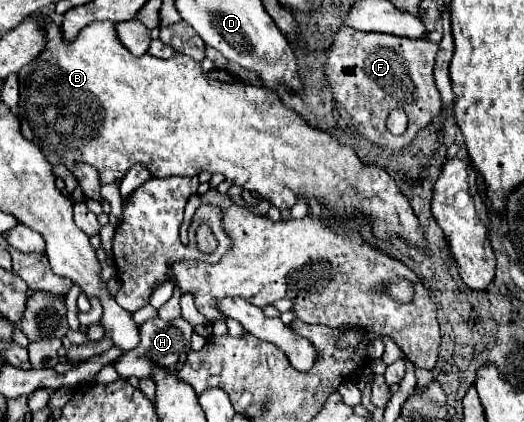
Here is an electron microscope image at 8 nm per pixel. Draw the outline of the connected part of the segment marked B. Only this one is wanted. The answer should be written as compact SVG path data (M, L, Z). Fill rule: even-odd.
M43 17L41 19L41 29L45 33L45 39L47 39L47 45L45 49L27 65L23 67L23 71L19 71L19 109L17 109L17 117L21 121L21 133L25 139L29 139L31 143L39 145L41 151L45 151L49 163L61 163L65 167L69 167L75 159L77 161L85 161L89 165L93 165L97 171L99 171L99 177L101 177L101 185L107 185L107 183L115 183L119 179L123 179L123 175L129 171L129 167L133 167L135 163L143 163L145 167L149 167L151 175L153 177L171 177L171 175L197 175L201 171L207 171L207 173L223 173L231 183L235 185L241 185L243 189L247 191L257 191L261 199L269 199L275 207L279 209L285 209L285 207L293 207L293 203L297 201L299 195L303 195L307 201L311 197L317 197L319 201L327 201L331 205L331 209L335 211L337 217L343 217L343 215L351 215L355 211L361 211L365 213L371 221L373 221L373 233L377 239L389 239L391 235L399 235L403 239L407 239L409 243L417 245L417 247L425 247L425 241L423 241L423 231L419 229L419 223L411 211L411 205L407 203L405 195L401 195L399 187L395 185L395 181L379 167L369 167L369 165L363 165L355 151L345 147L345 145L339 145L335 139L331 139L327 133L323 131L317 131L313 127L307 125L307 121L297 115L295 111L287 109L277 95L273 95L271 89L267 87L253 87L245 81L241 81L239 77L235 77L233 73L225 71L225 69L217 69L217 75L213 73L203 73L201 65L195 63L193 59L187 59L187 55L179 55L175 53L171 59L157 59L149 53L145 53L143 57L135 57L131 55L131 51L127 51L127 47L119 41L117 37L117 31L115 31L115 23L111 21L101 21L101 23L91 23L87 25L75 41L65 41L63 39L63 31L61 31L61 25L57 25L51 17Z

